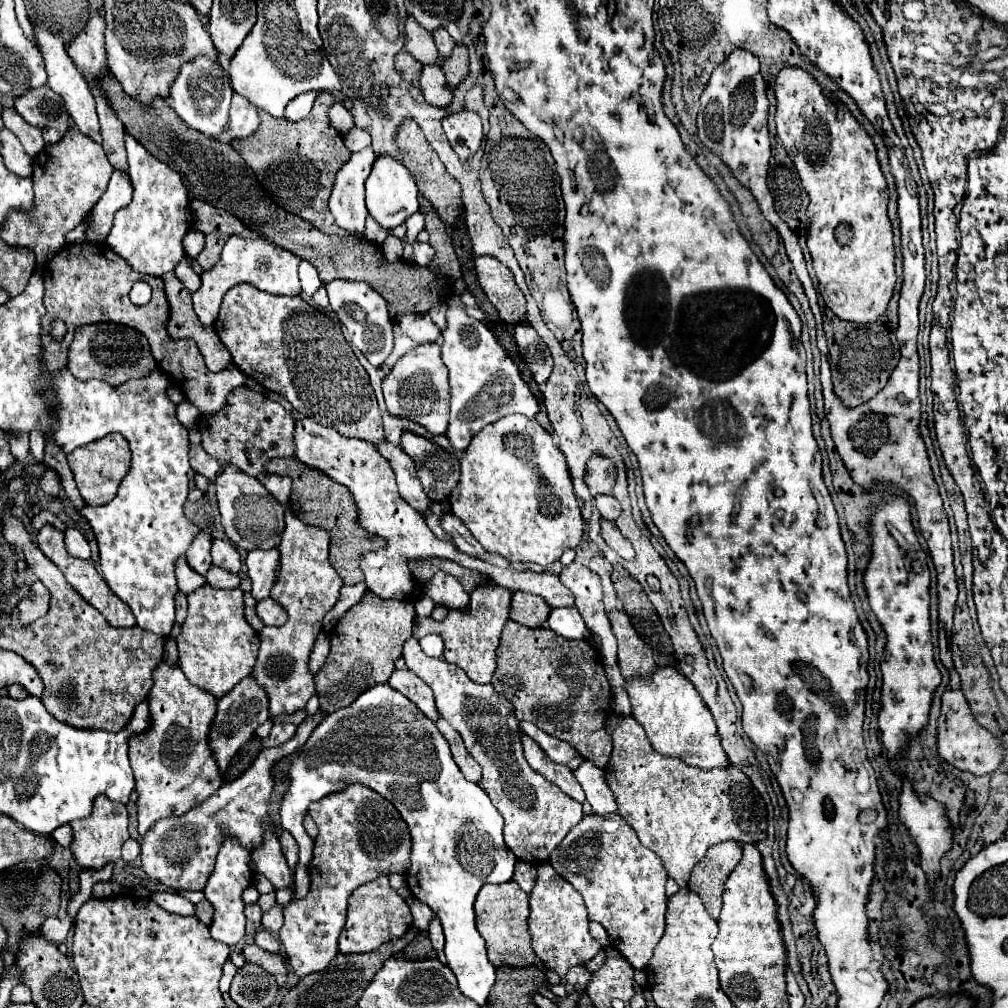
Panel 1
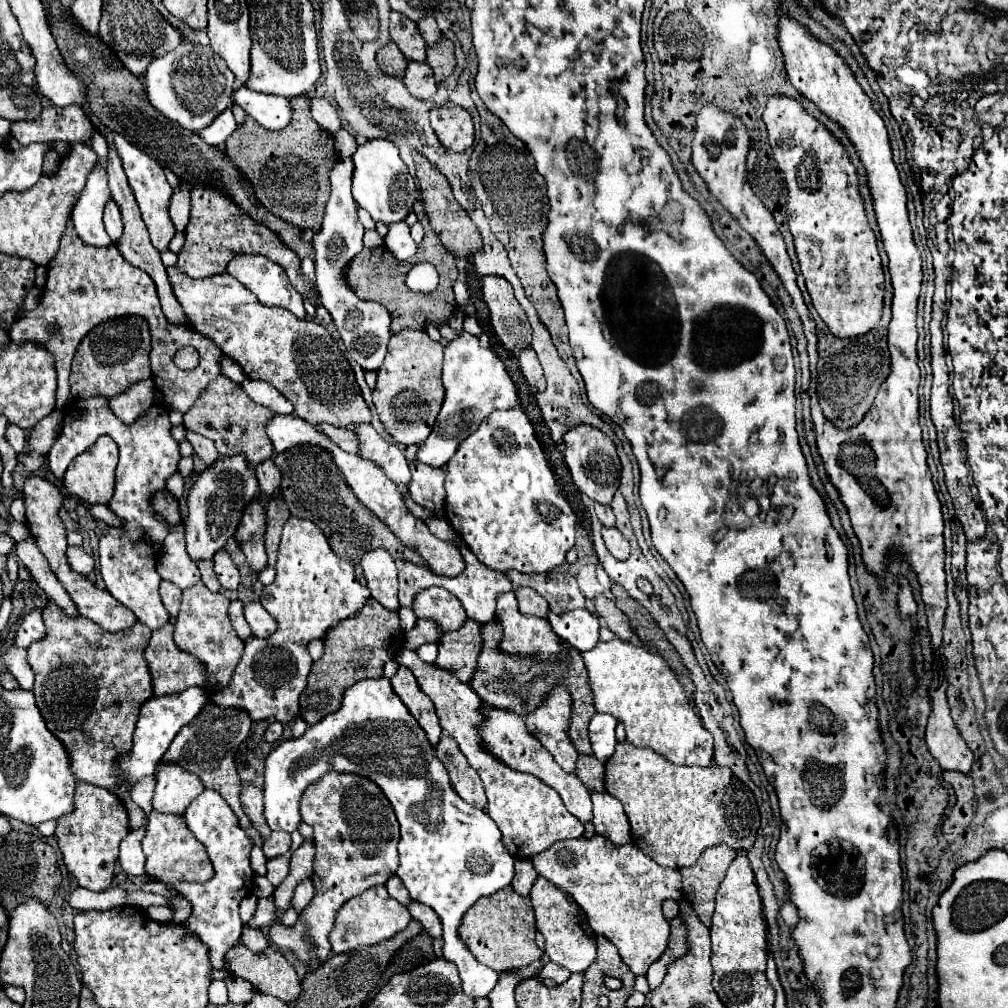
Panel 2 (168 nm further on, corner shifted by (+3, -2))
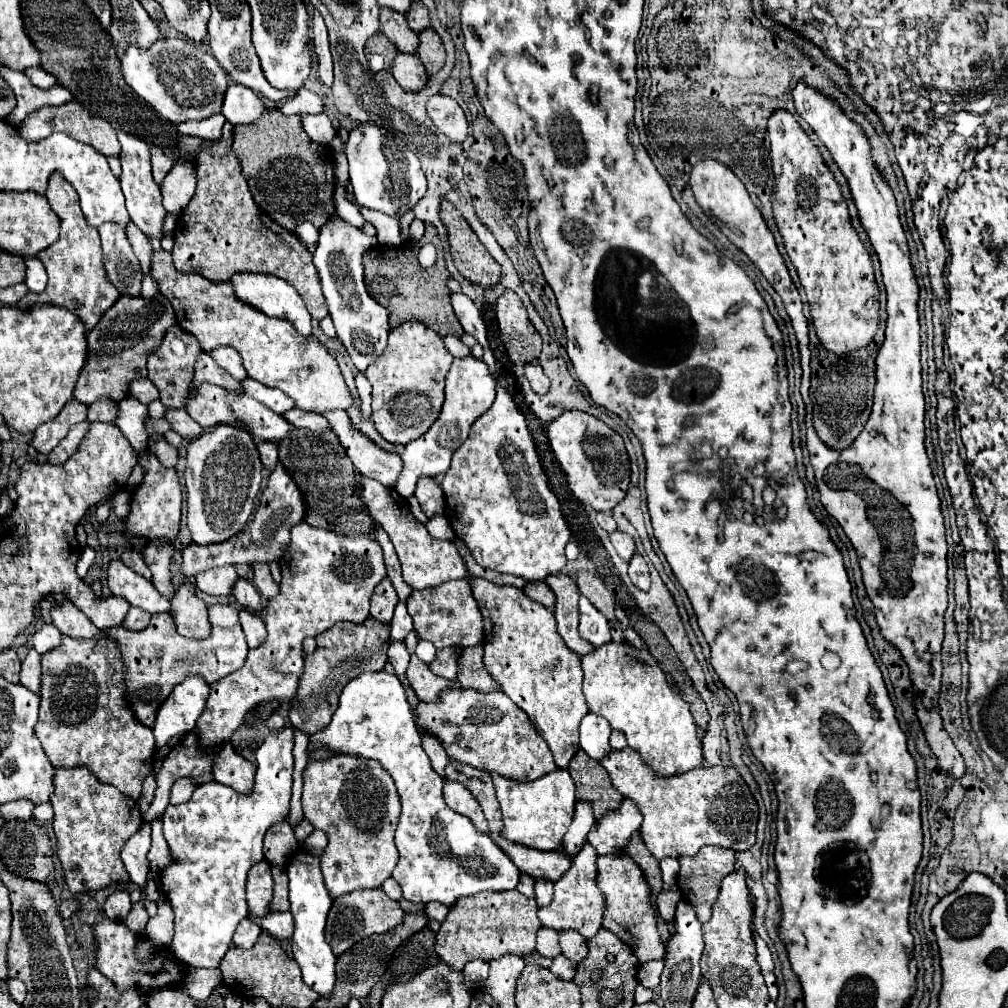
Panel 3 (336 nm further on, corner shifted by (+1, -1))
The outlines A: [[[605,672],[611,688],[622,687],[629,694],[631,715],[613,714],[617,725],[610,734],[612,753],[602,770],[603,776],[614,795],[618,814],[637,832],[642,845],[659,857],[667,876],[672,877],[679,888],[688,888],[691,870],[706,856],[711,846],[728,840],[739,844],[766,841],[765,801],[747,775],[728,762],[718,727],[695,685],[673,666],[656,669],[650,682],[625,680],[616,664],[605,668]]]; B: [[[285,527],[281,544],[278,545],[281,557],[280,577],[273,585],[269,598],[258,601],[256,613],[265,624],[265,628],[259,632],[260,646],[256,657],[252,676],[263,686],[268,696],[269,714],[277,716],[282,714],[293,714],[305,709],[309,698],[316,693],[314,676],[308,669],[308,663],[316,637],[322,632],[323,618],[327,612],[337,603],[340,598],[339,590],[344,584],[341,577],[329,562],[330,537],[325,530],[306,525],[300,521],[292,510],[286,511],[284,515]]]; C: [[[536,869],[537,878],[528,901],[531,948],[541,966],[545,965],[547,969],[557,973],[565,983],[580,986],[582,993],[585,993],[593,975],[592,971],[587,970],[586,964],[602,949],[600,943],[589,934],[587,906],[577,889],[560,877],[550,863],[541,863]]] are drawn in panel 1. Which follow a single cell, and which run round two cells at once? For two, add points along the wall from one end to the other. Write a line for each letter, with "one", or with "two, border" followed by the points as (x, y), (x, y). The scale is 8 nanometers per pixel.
A: two, border (631, 714), (659, 752), (707, 770), (730, 764)
B: two, border (270, 598), (276, 600), (284, 608), (287, 618), (282, 624), (266, 626)
C: two, border (585, 964), (573, 966), (565, 974), (564, 981)

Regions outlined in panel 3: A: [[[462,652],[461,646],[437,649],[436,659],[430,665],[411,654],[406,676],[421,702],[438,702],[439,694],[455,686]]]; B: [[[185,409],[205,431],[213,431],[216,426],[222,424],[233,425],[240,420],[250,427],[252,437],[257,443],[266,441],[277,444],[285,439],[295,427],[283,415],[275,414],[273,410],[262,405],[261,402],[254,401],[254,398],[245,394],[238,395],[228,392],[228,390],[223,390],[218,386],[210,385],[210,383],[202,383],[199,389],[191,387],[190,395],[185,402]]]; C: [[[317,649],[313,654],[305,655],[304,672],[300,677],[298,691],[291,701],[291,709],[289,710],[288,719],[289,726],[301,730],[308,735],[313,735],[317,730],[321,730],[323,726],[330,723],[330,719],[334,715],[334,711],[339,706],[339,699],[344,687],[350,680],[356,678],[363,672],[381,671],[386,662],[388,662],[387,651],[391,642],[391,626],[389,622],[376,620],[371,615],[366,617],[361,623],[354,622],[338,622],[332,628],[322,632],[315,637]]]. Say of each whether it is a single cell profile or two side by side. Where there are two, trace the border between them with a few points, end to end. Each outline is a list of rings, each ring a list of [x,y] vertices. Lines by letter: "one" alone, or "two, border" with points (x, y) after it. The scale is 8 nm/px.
A: two, border (429, 665), (429, 668), (434, 673), (454, 683)
B: one
C: one

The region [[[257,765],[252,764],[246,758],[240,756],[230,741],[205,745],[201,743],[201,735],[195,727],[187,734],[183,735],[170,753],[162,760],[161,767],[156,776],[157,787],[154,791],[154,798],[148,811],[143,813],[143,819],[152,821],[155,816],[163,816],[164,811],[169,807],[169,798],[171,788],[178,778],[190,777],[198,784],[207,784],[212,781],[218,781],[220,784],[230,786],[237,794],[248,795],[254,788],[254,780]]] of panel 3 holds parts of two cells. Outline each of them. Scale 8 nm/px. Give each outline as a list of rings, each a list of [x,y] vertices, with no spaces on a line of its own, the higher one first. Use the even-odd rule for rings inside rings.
[[[195,727],[187,734],[183,735],[170,753],[162,760],[161,767],[156,776],[157,787],[154,791],[154,798],[148,811],[143,813],[143,819],[152,821],[155,816],[163,816],[164,811],[169,807],[171,788],[178,778],[190,777],[198,784],[207,784],[214,781],[213,769],[217,763],[218,755],[221,753],[223,743],[205,745],[201,743],[201,735]]]
[[[225,741],[214,766],[214,781],[230,786],[237,794],[248,795],[254,788],[257,765],[240,756],[230,741]]]

